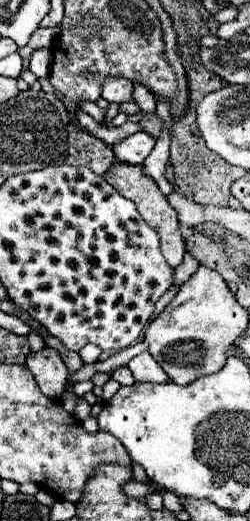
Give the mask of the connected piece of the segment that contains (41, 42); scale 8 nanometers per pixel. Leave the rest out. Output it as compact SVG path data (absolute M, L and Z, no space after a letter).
M54 26L54 28L42 28L38 32L34 32L34 36L30 38L26 48L20 48L18 52L22 56L30 56L34 48L50 48L50 44L54 44L54 40L60 36L62 26Z

